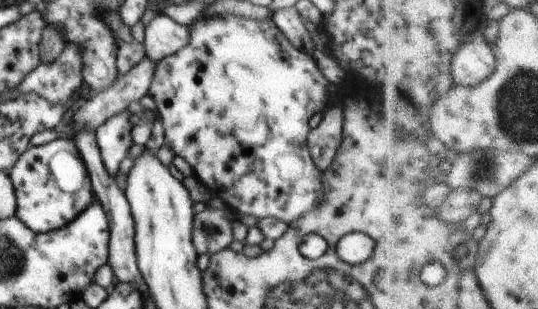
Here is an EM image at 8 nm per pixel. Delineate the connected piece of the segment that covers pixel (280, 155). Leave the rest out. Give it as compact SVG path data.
M208 16L200 17L198 22L190 28L190 40L188 44L177 50L174 54L159 60L153 74L152 82L149 88L150 98L156 102L164 127L164 140L174 152L175 156L180 156L192 167L194 176L198 179L207 190L212 190L212 194L220 194L220 198L228 198L228 202L240 202L236 210L250 214L258 219L264 217L276 218L280 222L286 222L290 225L297 221L300 216L304 216L310 210L314 210L324 196L324 182L322 174L314 159L311 157L307 136L309 133L309 120L314 114L324 113L330 102L326 98L326 86L328 79L324 77L316 61L308 54L298 50L286 39L282 31L276 27L272 18L268 20L252 20L242 18L242 16Z

